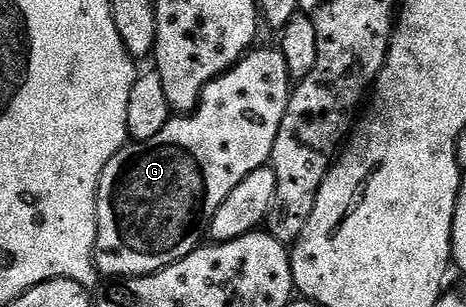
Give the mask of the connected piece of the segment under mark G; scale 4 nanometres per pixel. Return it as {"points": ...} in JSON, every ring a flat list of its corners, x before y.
{"points":[[254,48,244,58,239,59,236,66,232,66,226,74,220,74,211,84,207,84,207,88,203,88,201,99,197,102,194,110,190,110,187,114,170,117,163,132,151,136,151,140,122,145,121,149,114,153,113,159,103,168,97,189,97,243,93,249,93,264,97,267,98,275,105,277,106,274,106,279,109,280,141,278,145,274,154,274,183,260,192,250,196,250,198,246,202,245,207,234,207,223,215,216,215,212,219,212,219,204,223,204,223,200,227,200,227,196,231,196,231,192,235,192,237,185,248,174,255,172,272,159,275,136,279,136,279,124,283,124,283,116,287,112,290,93,291,79,287,72,287,62,283,60,280,49,260,50,260,48]]}

